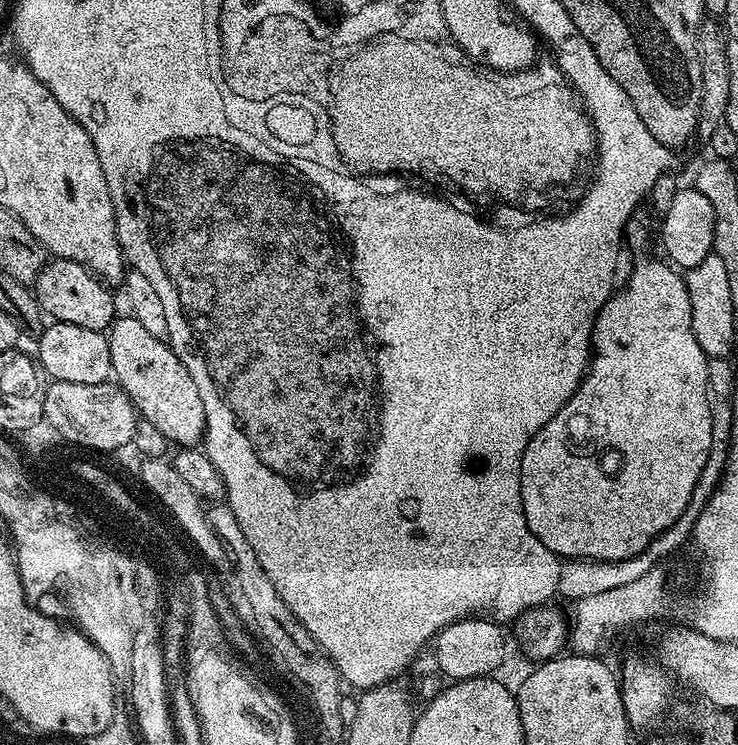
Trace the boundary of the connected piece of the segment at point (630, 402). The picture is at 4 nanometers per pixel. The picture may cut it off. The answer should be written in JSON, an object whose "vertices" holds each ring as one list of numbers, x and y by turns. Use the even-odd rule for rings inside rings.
{"vertices":[[652,256,638,257,628,281,621,288,619,285,609,296,602,310,596,315,596,324,592,328,590,363,583,380,576,388,576,393,564,403,558,414,554,414,554,418,550,418,550,422,546,422,546,426,542,426,542,430,538,430,538,434,534,434,534,438,522,454,520,501,526,514,526,522,535,536,561,558,621,560,634,558,634,554,646,550,649,542,655,540,658,534,662,534,662,530,672,525,685,510,710,452,710,406,706,400,707,366,710,358,702,350,702,346,698,346,698,338,694,338,690,322,688,281,671,263,661,260,655,260]]}

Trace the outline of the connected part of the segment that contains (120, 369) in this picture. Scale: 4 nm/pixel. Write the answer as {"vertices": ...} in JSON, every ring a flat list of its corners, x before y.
{"vertices":[[130,314,121,315,113,323,107,338,112,376,135,404,137,413,160,430,169,445,199,445,204,438,206,410,202,410,202,397,190,370,174,354,172,345,151,335]]}

